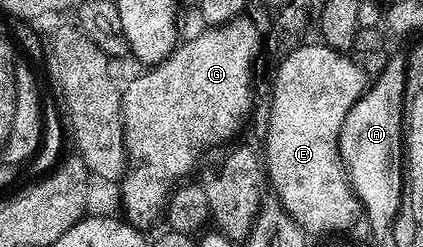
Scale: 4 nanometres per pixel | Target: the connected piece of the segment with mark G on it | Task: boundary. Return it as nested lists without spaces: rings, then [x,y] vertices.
[[[242,17],[223,27],[206,26],[201,30],[205,31],[199,32],[194,39],[178,42],[164,61],[142,70],[145,72],[124,84],[121,92],[125,147],[129,150],[132,166],[119,184],[126,218],[134,225],[140,224],[140,219],[160,216],[171,194],[171,184],[182,180],[192,169],[202,147],[233,134],[247,123],[255,106],[253,62],[261,51],[260,29],[249,17]]]

